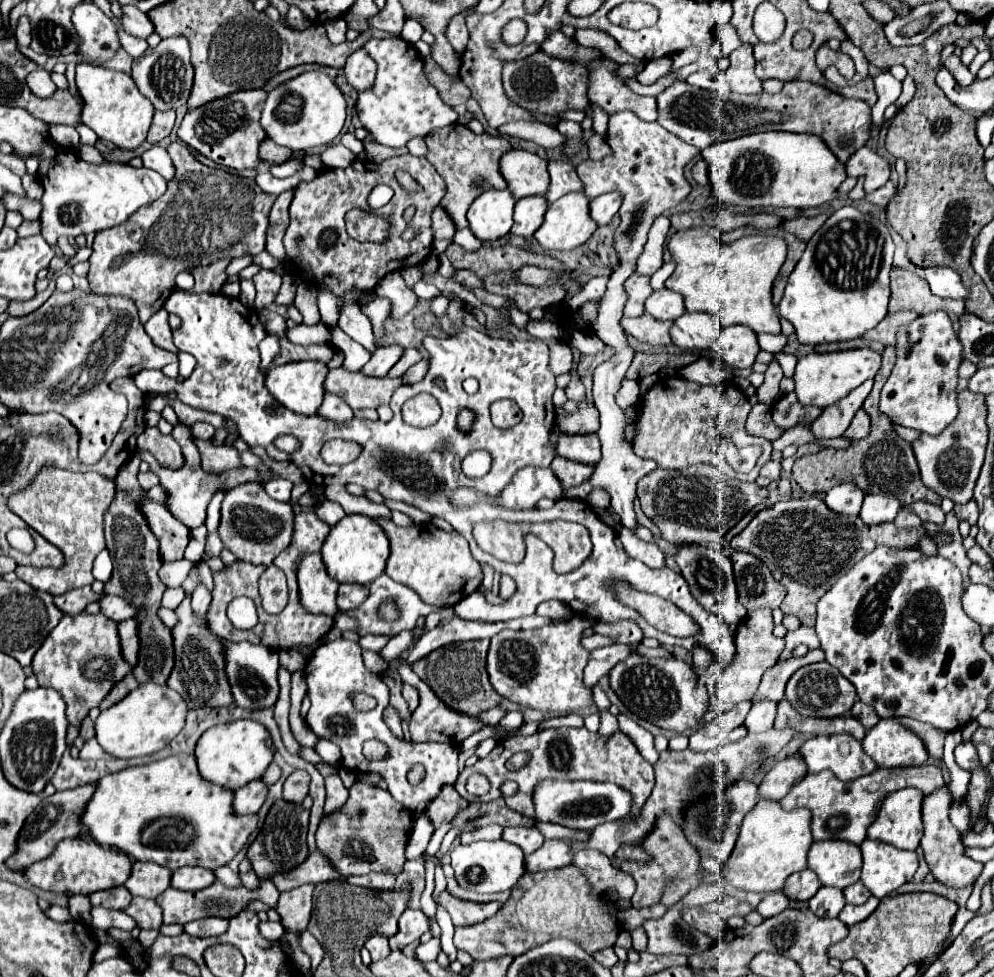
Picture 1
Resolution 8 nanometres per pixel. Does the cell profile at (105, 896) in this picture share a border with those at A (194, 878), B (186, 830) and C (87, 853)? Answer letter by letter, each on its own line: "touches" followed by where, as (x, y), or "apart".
A: apart
B: apart
C: touches (106, 889)

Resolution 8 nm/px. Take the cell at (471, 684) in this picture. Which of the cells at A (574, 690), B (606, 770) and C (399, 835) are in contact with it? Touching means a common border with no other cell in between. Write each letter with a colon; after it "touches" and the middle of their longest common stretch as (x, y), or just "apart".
A: touches (488, 672)
B: apart
C: apart

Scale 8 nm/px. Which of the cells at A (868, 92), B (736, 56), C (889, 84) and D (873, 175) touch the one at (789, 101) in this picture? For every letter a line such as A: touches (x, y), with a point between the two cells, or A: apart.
A: touches (852, 96)
B: touches (747, 94)
C: touches (871, 115)
D: touches (854, 152)

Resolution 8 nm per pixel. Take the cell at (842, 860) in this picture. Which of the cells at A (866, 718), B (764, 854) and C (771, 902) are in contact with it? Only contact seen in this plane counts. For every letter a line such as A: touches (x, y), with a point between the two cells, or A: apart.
A: apart
B: touches (808, 852)
C: apart

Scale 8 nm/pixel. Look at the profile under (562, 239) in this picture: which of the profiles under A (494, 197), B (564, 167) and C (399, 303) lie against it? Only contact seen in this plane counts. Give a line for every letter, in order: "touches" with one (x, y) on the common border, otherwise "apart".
A: apart
B: touches (564, 195)
C: apart

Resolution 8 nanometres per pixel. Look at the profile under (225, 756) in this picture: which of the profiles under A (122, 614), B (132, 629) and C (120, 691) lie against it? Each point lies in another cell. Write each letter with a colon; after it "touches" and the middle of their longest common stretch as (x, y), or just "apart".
A: apart
B: apart
C: apart

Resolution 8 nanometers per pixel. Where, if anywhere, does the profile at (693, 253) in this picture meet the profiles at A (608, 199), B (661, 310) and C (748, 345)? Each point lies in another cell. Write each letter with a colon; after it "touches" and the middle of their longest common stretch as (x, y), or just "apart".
A: apart
B: touches (678, 293)
C: touches (736, 324)

